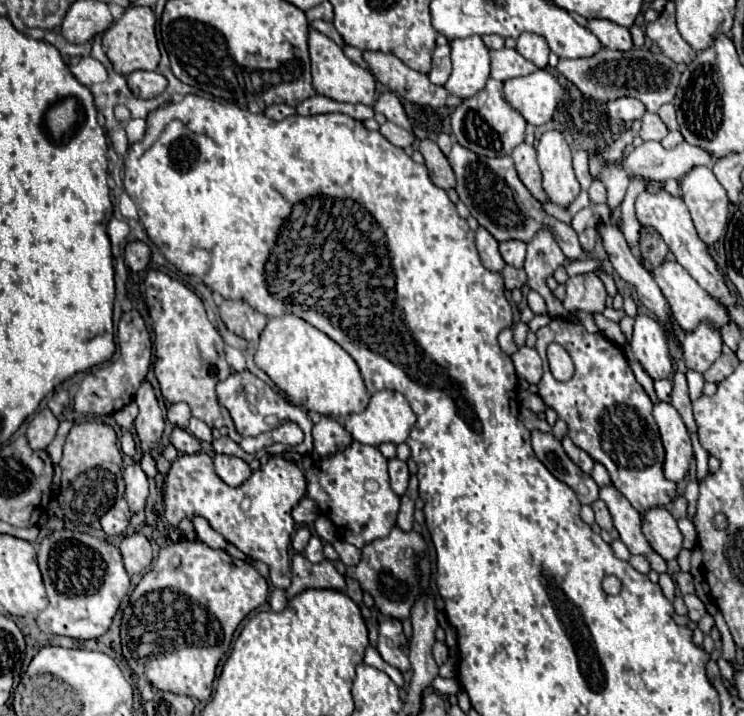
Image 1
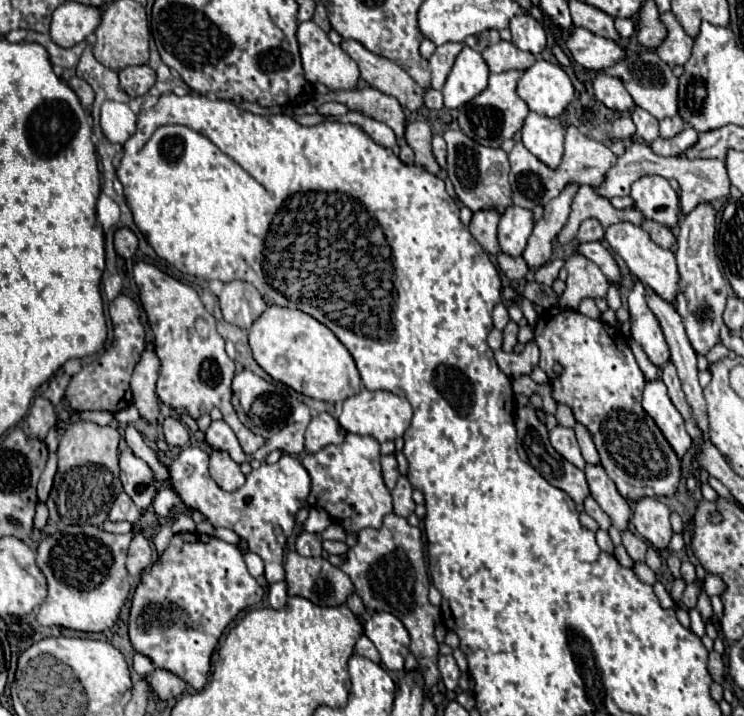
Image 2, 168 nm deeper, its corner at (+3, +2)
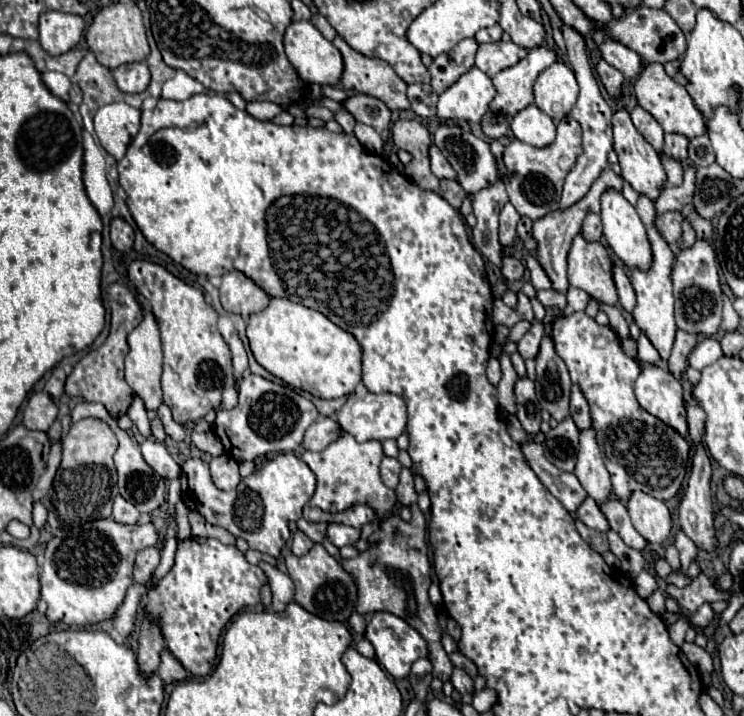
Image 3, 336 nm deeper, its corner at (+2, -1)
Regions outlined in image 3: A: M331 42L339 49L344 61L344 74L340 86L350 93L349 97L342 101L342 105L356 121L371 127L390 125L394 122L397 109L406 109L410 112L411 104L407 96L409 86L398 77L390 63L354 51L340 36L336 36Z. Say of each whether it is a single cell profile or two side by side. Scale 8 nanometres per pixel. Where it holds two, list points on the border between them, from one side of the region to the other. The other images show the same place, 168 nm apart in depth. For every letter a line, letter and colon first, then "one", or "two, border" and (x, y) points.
A: two, border (350, 93), (356, 91), (375, 96), (394, 113)

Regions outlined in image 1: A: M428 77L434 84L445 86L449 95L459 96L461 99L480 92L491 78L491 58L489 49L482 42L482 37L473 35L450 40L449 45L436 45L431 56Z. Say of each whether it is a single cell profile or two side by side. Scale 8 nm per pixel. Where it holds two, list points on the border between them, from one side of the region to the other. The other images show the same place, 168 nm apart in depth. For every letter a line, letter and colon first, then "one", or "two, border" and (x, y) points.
A: two, border (449, 44), (452, 65), (445, 85)

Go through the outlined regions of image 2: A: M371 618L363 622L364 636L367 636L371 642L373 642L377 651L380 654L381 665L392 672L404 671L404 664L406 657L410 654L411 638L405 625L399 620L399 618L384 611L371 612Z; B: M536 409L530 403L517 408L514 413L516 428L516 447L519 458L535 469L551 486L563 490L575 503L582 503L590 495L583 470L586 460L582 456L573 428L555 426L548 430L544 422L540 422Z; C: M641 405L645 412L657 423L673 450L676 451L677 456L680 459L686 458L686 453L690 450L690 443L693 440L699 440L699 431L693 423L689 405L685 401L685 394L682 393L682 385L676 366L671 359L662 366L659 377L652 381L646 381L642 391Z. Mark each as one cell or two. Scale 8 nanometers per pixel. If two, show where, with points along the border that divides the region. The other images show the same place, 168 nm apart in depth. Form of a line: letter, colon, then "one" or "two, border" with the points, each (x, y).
A: one
B: two, border (548, 430), (549, 444), (563, 457), (582, 470)
C: two, border (659, 376), (666, 387), (670, 401), (684, 421), (686, 432), (693, 439)

